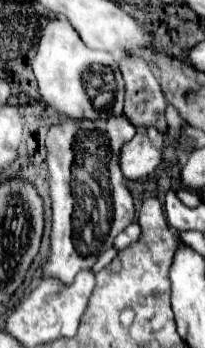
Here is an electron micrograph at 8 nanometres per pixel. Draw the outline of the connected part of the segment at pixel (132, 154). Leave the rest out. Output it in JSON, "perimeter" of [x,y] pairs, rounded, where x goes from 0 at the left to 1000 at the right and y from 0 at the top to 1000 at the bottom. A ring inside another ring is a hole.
{"perimeter":[[[673,376],[634,411],[595,428],[585,480],[615,514],[673,520],[751,497],[800,457],[800,428],[751,422],[712,388],[712,376]]]}

